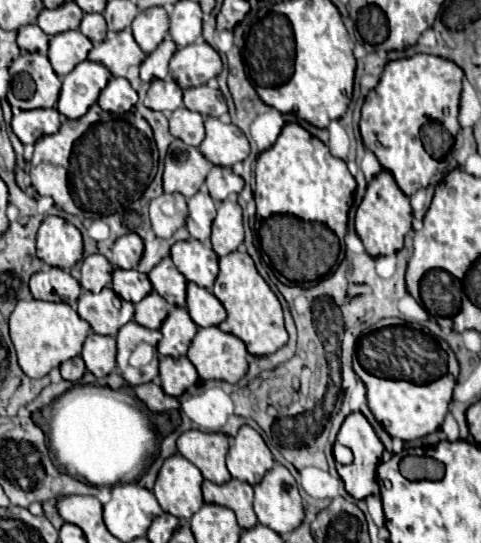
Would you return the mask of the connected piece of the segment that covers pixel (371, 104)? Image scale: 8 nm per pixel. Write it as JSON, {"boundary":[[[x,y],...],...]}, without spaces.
{"boundary":[[[415,54],[387,62],[377,88],[365,96],[359,124],[363,144],[393,174],[397,186],[407,196],[425,188],[437,170],[437,160],[425,152],[419,140],[419,128],[427,120],[437,120],[452,136],[460,130],[457,114],[462,81],[463,70],[455,62],[433,54]]]}

